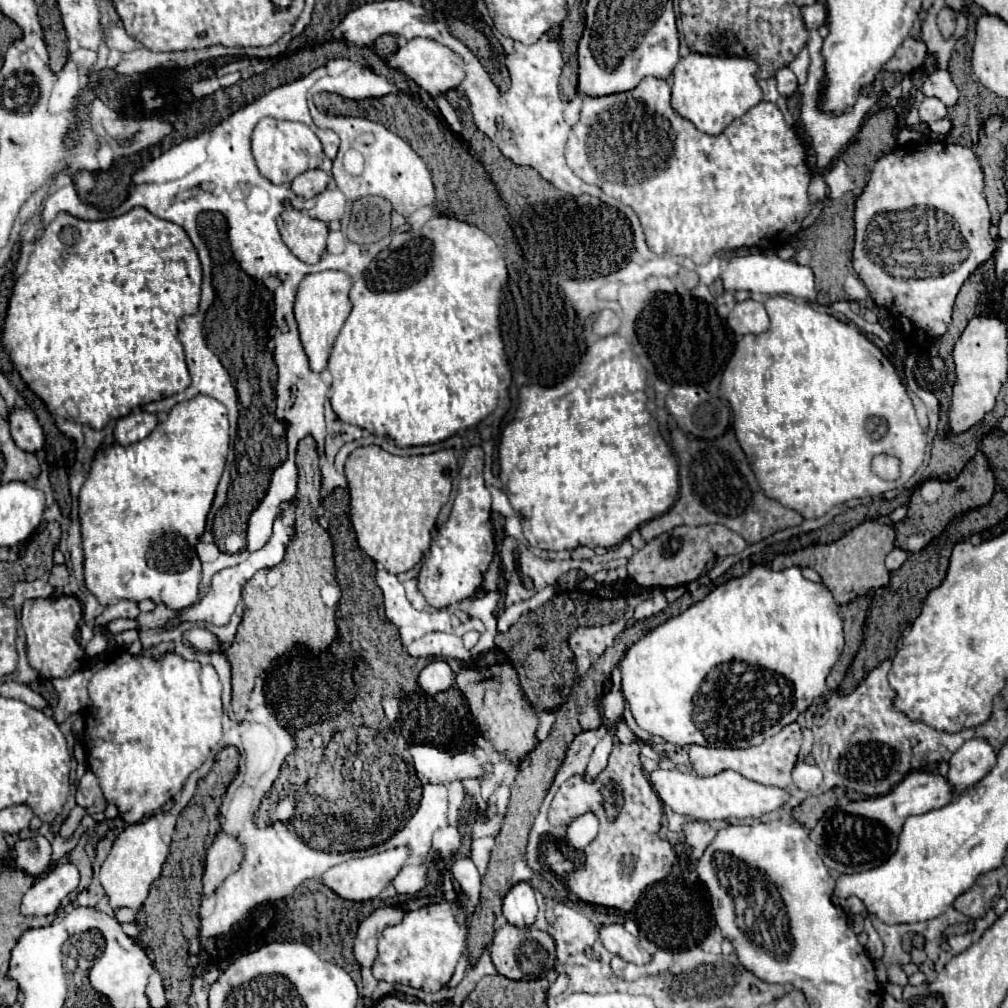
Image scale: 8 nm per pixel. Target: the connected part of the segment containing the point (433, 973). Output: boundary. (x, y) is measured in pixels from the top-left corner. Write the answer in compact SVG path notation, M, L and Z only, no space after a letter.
M442 883L442 899L424 905L416 911L406 911L404 919L388 925L378 941L378 957L372 965L372 975L378 981L410 985L428 993L436 993L450 981L458 959L466 951L466 937L454 919L454 903L458 893L452 883Z

